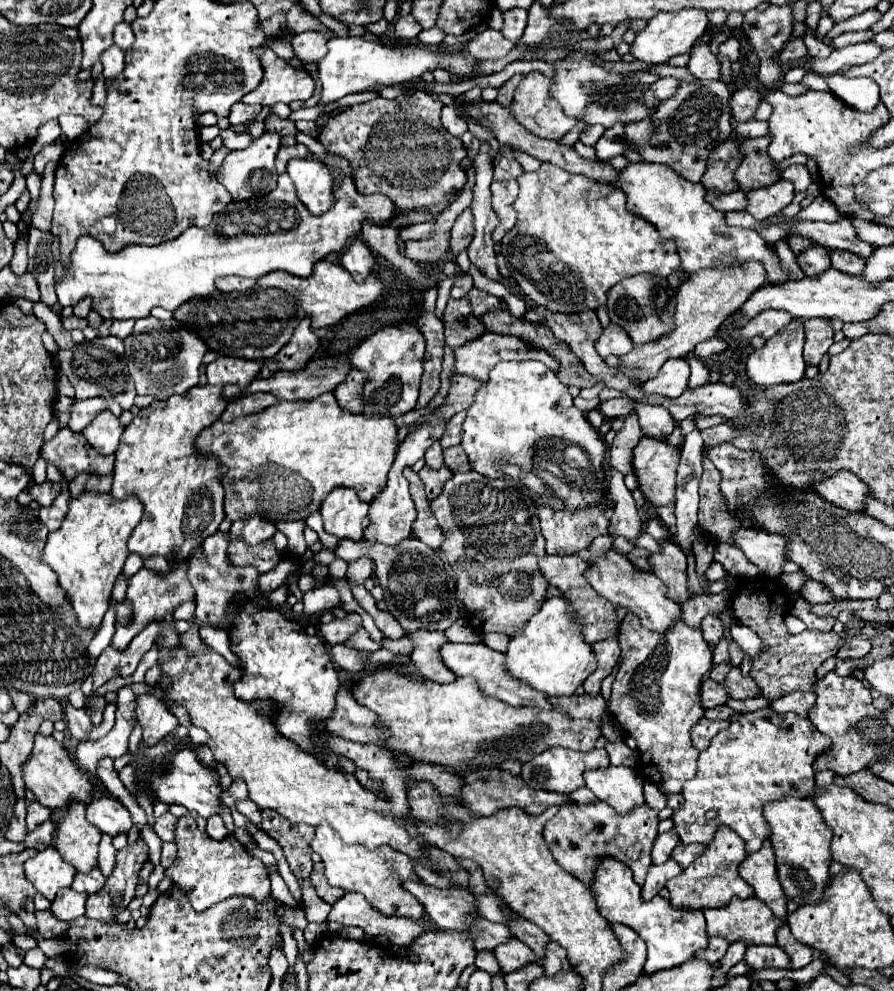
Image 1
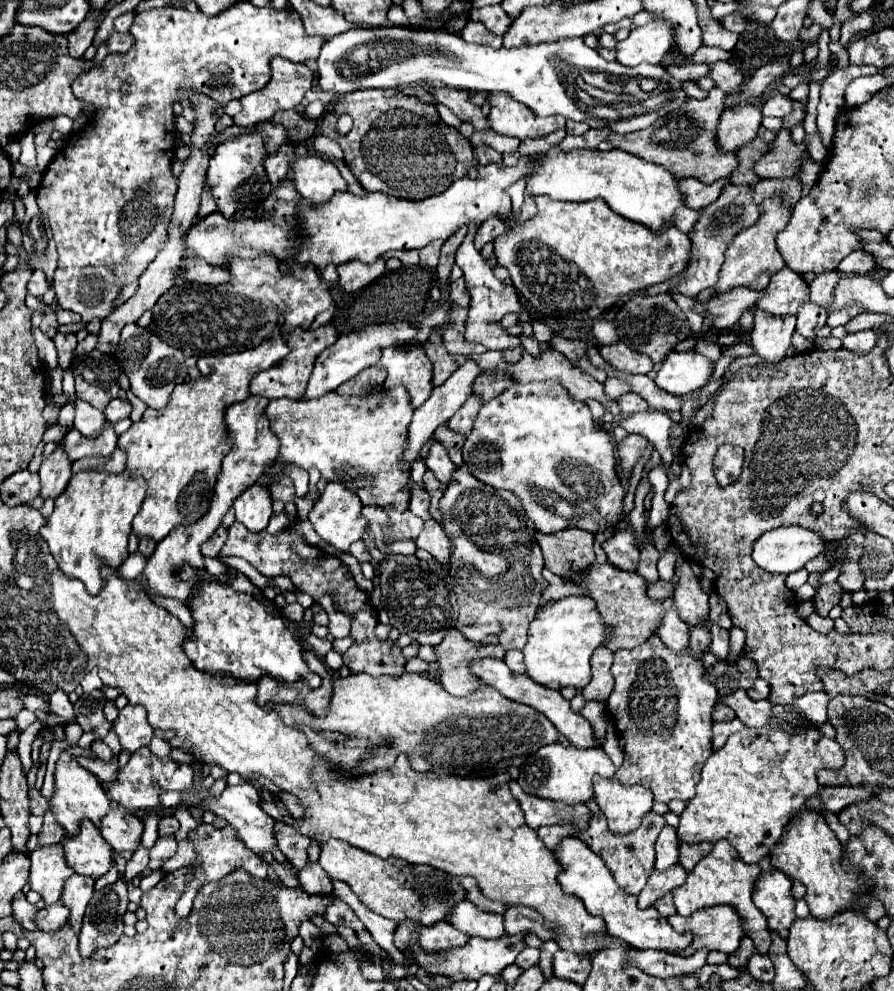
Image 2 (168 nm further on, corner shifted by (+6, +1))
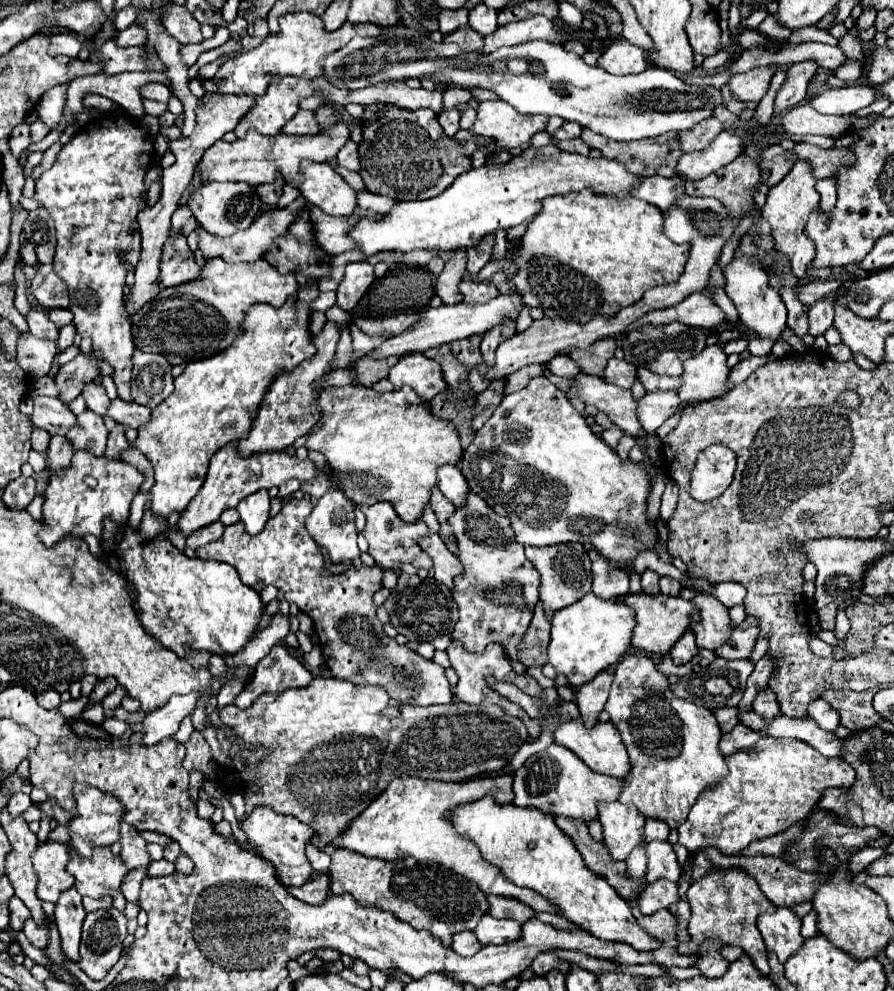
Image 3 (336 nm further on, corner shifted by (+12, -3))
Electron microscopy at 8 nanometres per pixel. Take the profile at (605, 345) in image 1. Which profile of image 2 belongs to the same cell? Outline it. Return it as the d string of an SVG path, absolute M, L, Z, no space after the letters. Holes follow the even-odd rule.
M621 340L615 344L601 346L599 352L605 358L605 362L609 362L611 366L615 366L617 370L623 370L627 374L649 374L653 370L653 362L647 356L635 352Z

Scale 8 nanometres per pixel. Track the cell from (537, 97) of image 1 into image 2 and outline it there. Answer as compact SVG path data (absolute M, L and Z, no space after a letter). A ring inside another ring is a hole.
M499 92L491 96L491 128L503 136L543 138L559 128L565 128L565 118L537 118L531 108L519 104L511 94Z

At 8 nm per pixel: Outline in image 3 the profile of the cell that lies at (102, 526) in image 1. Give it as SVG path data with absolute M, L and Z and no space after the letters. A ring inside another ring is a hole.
M77 450L73 454L71 466L59 470L51 476L49 486L45 490L45 504L43 504L43 530L39 532L41 542L45 546L57 544L67 534L85 536L93 534L101 538L103 518L113 518L119 526L125 526L129 518L129 506L135 494L139 492L141 482L145 476L135 468L125 464L119 458L107 456L93 456L87 450Z

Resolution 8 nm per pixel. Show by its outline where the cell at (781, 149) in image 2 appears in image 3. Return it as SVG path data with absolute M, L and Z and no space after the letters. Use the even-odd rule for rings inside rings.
M797 144L795 154L799 160L809 160L813 166L813 174L821 178L835 178L841 166L851 164L855 160L853 150L849 148L819 148L813 144Z

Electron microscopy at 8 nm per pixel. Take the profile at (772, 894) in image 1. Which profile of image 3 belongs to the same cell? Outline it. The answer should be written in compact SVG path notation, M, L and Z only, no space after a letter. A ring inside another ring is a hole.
M781 906L773 914L761 914L757 926L763 934L767 950L775 952L783 964L793 954L797 954L805 942L801 936L801 918L795 916L789 908Z

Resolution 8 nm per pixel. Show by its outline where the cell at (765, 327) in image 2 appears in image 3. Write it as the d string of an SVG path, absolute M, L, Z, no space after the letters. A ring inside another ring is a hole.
M737 256L723 268L727 280L727 296L733 300L741 322L761 338L777 338L787 326L787 308L775 288L769 286L769 272L757 256Z

